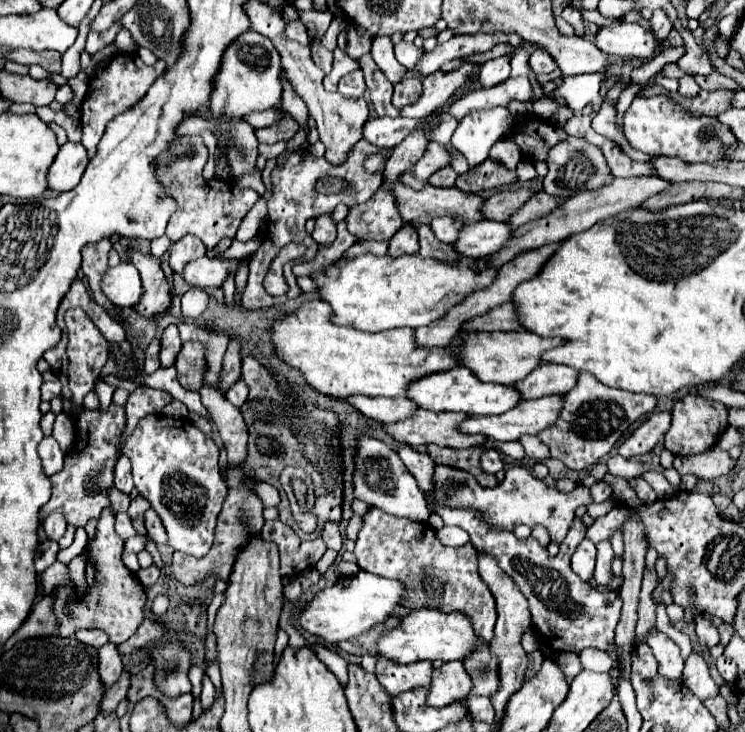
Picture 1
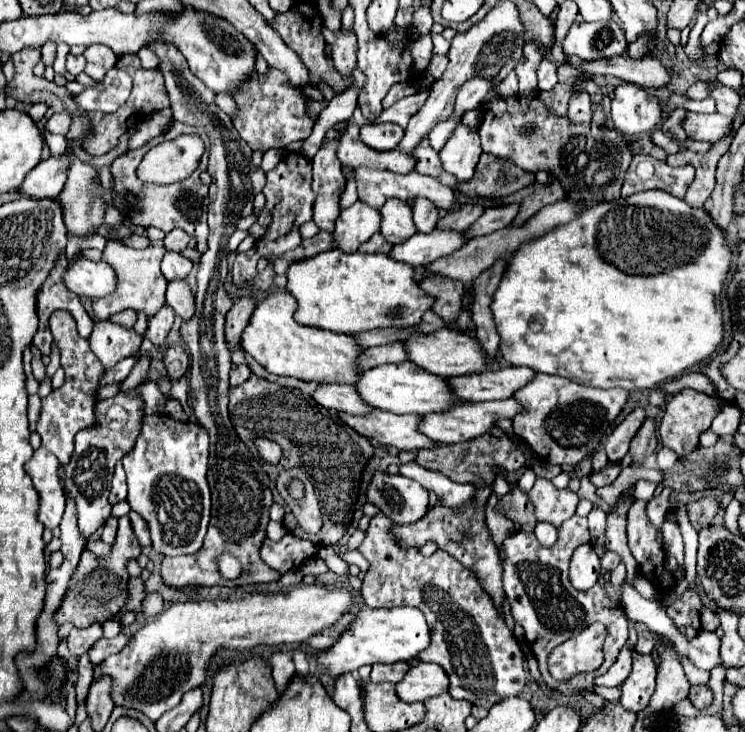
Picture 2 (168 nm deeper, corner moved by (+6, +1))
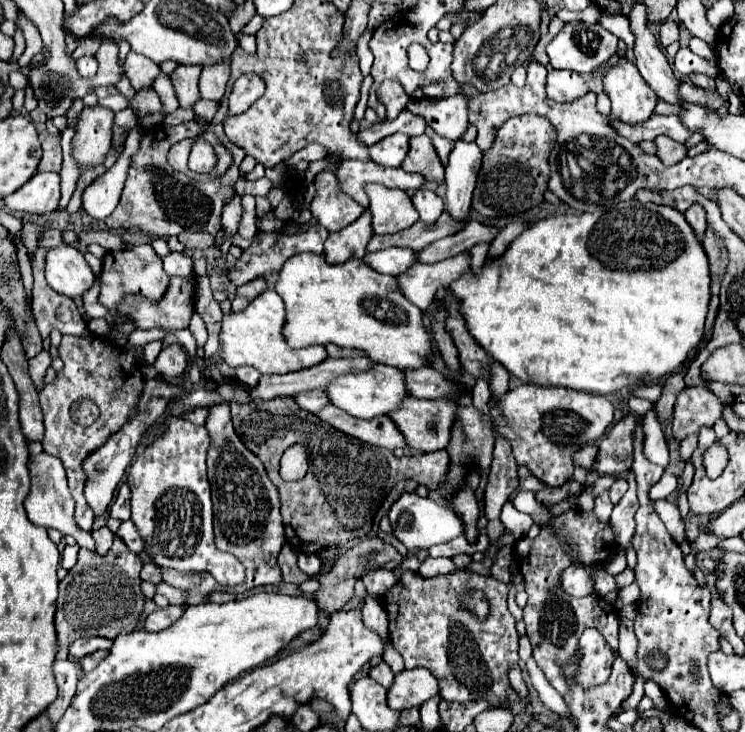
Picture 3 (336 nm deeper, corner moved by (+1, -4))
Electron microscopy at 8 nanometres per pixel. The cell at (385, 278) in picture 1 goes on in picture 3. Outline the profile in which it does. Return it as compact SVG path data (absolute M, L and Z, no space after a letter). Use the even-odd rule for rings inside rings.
M293 255L293 259L285 261L285 267L279 271L279 279L275 283L275 291L281 295L285 303L285 327L281 335L289 347L309 347L309 345L327 345L335 343L339 347L351 347L363 351L373 363L383 363L391 367L423 367L429 365L431 359L431 339L423 327L421 313L413 303L409 303L399 287L395 277L381 275L369 269L361 259L349 259L345 263L329 265L323 255Z

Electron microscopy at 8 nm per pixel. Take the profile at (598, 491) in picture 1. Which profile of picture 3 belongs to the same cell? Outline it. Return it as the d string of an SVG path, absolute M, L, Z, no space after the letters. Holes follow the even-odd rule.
M617 479L613 483L613 487L611 487L611 503L617 505L621 501L621 497L625 495L625 491L627 491L627 481L625 479Z

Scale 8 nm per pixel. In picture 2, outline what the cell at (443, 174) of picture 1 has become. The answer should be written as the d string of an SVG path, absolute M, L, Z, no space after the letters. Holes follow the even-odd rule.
M424 138L412 154L414 154L414 156L416 156L416 160L418 160L416 170L418 170L420 174L434 176L434 178L438 178L440 182L444 182L446 186L456 188L456 184L458 184L458 182L456 182L456 176L448 174L448 172L440 166L440 158L438 158L438 154L432 150L432 146L430 146L428 138Z

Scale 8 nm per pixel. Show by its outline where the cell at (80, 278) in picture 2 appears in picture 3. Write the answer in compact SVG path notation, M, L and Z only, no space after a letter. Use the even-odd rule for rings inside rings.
M63 243L61 247L53 247L45 257L45 279L51 289L55 289L61 295L77 297L83 295L95 281L95 275L87 261L83 259L83 253Z

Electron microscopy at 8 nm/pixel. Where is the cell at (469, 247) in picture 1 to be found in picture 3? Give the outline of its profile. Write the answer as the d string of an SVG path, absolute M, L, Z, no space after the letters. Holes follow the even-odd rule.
M393 247L393 249L385 249L385 251L365 253L363 263L367 267L373 267L377 273L385 273L385 275L395 277L395 275L401 275L403 271L407 271L411 265L415 265L417 257L411 249Z

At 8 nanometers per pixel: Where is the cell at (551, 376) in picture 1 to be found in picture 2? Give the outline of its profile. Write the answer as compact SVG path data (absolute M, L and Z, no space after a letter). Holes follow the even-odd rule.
M508 366L502 370L484 370L480 374L454 376L450 378L450 386L462 400L504 400L512 398L520 386L526 386L532 376L536 376L536 372L528 370L526 366Z

